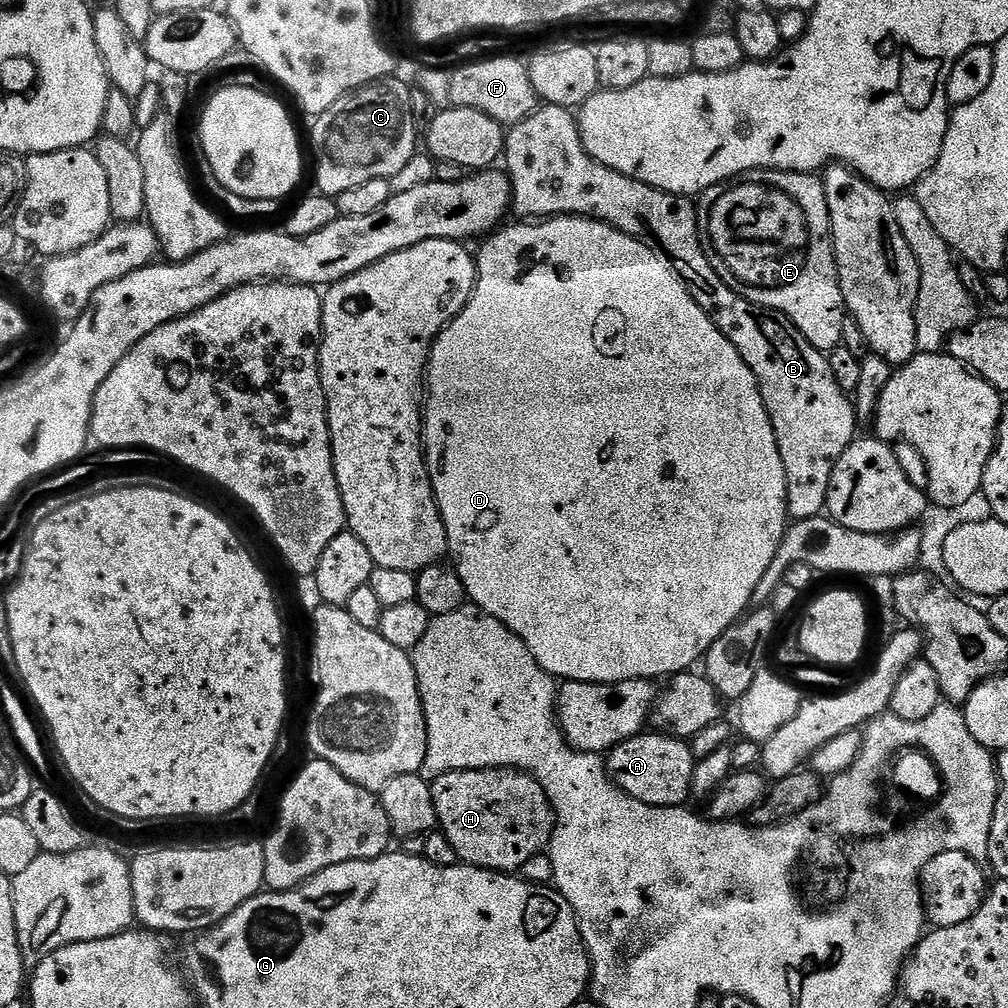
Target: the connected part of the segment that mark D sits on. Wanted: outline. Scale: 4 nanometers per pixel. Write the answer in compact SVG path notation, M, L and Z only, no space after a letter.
M553 216L539 222L515 223L501 227L481 243L485 244L480 248L480 256L478 252L475 257L476 285L472 297L466 302L464 309L438 333L432 344L432 352L428 355L426 399L422 404L422 443L428 461L428 477L432 480L432 489L436 495L436 505L446 526L451 567L455 568L458 578L462 578L465 597L475 607L481 608L487 616L498 618L498 622L518 634L518 638L526 642L530 654L534 654L538 666L554 678L591 684L617 684L623 680L646 680L657 678L656 676L671 678L677 672L686 672L699 665L710 646L714 646L716 639L749 611L754 590L758 582L762 582L762 574L766 574L770 562L774 562L774 554L778 554L784 530L790 523L786 470L782 466L782 454L778 450L770 414L762 402L758 382L750 366L742 362L742 354L734 350L734 342L730 342L730 338L726 338L726 334L722 334L722 330L714 326L702 306L698 306L698 302L694 302L694 298L688 293L688 285L684 283L683 278L651 243L626 234L609 224L603 224L601 220L591 220L588 216Z

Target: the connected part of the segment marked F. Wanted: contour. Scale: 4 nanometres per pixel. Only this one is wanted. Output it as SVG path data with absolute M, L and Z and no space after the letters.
M492 56L489 60L476 60L473 64L451 69L449 82L451 107L482 110L482 114L505 126L522 122L538 107L528 65L516 56Z

